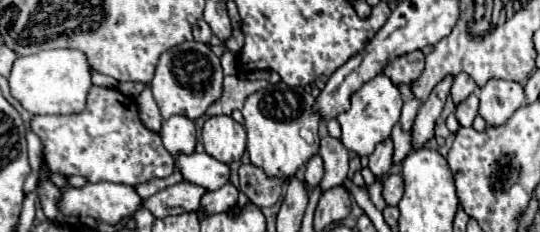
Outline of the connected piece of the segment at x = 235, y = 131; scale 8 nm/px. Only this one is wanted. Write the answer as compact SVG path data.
M215 116L207 118L201 132L201 142L209 156L219 162L231 164L235 160L241 160L247 146L247 132L231 116Z

